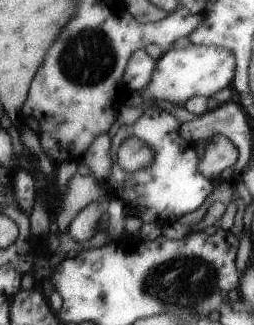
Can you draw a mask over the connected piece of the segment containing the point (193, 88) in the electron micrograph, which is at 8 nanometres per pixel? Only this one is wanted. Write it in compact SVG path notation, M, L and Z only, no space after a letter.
M191 44L181 49L170 48L155 63L155 71L151 79L139 91L146 97L175 105L185 104L187 99L194 96L208 98L231 85L231 79L236 77L236 65L235 53L227 47Z

